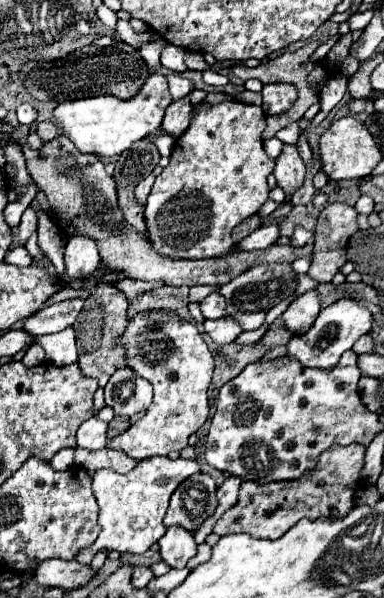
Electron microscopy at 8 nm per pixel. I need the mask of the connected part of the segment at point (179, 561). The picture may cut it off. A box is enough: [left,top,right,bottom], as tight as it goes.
[158,529,196,569]

